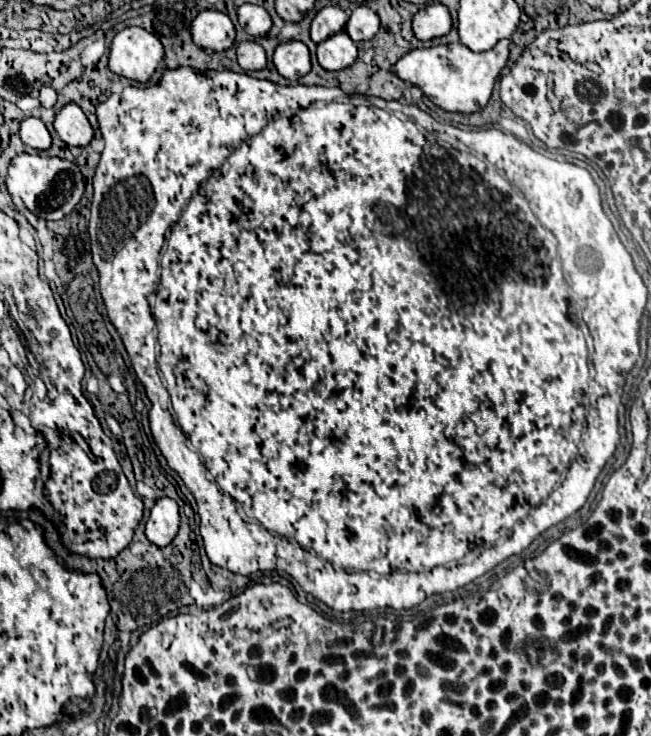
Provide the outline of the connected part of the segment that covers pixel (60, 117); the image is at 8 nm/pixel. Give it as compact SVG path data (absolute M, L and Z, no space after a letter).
M69 102L65 104L57 116L55 116L55 122L53 122L57 134L61 136L61 140L69 146L85 146L91 142L93 138L93 128L87 120L87 116L83 114L83 110Z

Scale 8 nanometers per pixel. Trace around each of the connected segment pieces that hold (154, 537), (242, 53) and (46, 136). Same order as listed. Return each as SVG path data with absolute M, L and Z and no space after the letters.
M159 498L151 508L151 516L145 526L145 536L151 544L163 548L171 544L179 530L179 506L171 498Z
M253 40L237 44L237 60L243 70L261 70L267 64L265 50Z
M25 118L21 122L19 136L25 146L35 150L47 150L51 146L51 134L39 118Z

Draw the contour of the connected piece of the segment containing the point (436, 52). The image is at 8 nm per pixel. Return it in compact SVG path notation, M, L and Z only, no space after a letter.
M499 40L487 52L471 52L463 44L441 44L431 48L415 48L401 56L395 72L401 80L415 84L439 108L447 112L479 112L491 98L493 84L505 68L509 56L509 40Z

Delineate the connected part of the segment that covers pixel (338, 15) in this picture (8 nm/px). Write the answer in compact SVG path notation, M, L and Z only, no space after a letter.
M325 6L325 8L321 8L315 14L313 22L311 22L311 40L315 44L319 44L325 38L329 38L331 34L343 30L347 18L349 16L341 8L337 8L337 6Z

